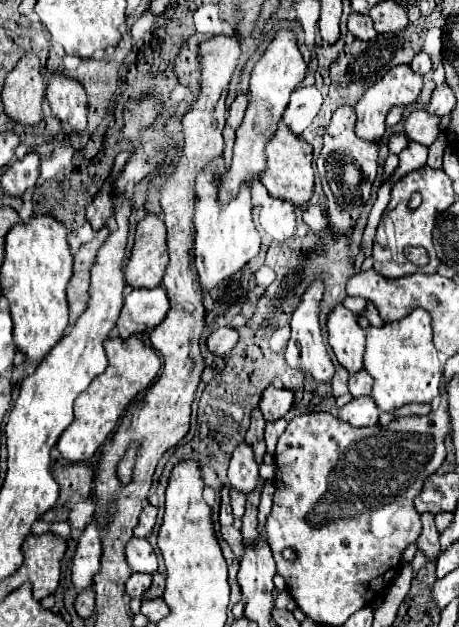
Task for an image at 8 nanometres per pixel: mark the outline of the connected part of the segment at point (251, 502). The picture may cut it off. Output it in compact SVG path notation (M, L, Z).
M251 493L247 499L247 511L241 519L241 535L243 541L253 547L257 543L257 503L259 503L259 493Z

